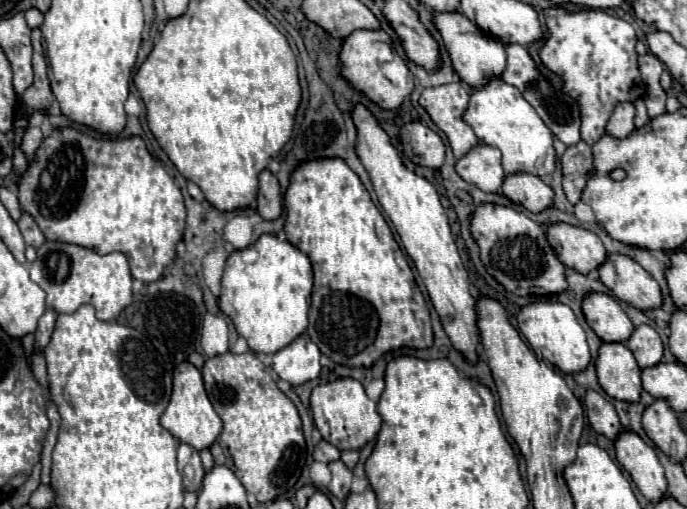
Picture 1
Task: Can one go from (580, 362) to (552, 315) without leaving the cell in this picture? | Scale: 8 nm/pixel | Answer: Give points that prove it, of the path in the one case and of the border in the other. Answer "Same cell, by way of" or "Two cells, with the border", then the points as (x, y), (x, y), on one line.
Same cell, by way of (574, 360), (555, 336)

